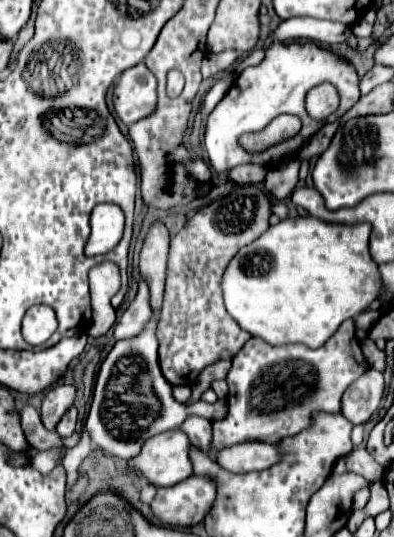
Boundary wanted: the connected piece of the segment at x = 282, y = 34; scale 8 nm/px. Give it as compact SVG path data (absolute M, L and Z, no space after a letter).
M290 18L284 20L274 32L268 34L264 42L264 50L268 50L274 42L294 42L294 40L310 40L310 42L320 42L320 44L340 44L350 36L350 28L338 24L338 22L328 22L320 18Z

